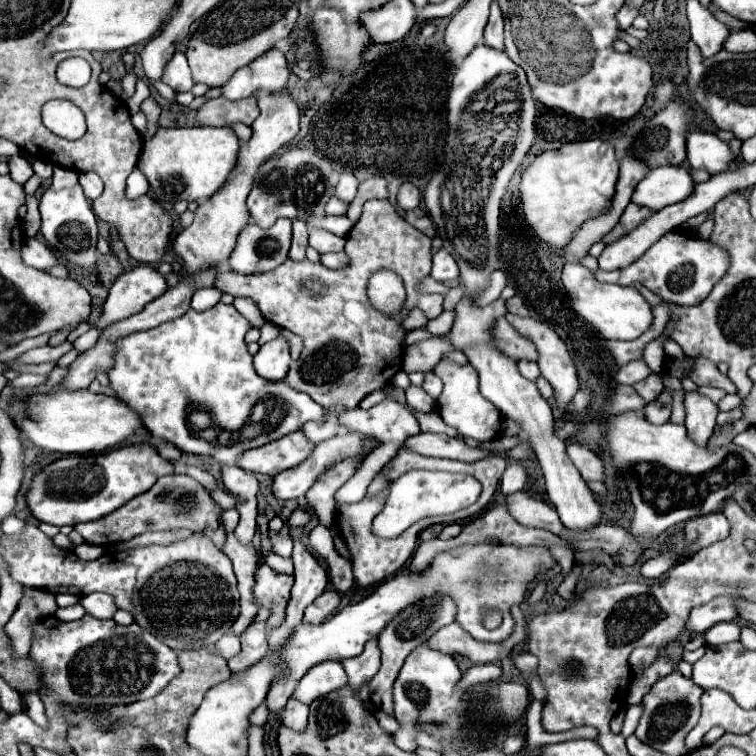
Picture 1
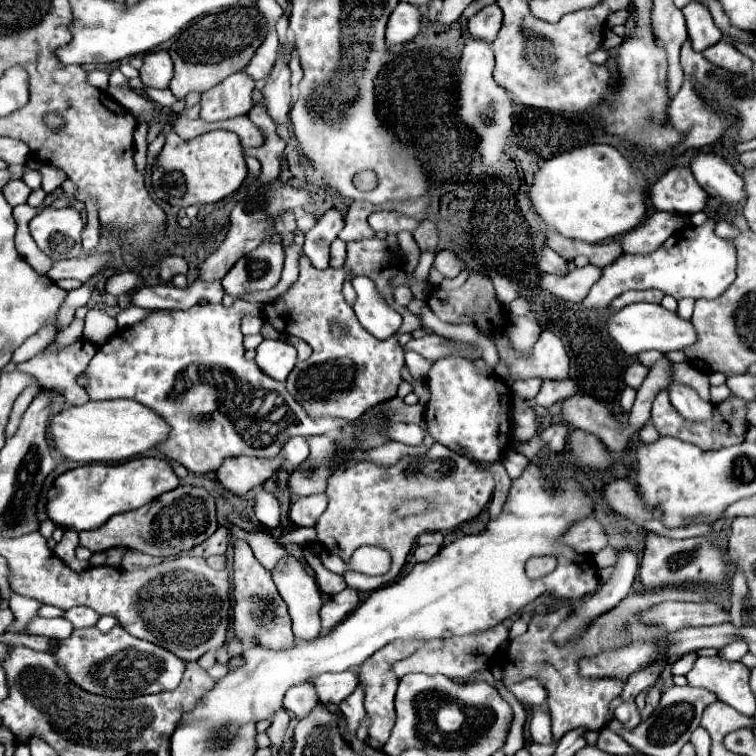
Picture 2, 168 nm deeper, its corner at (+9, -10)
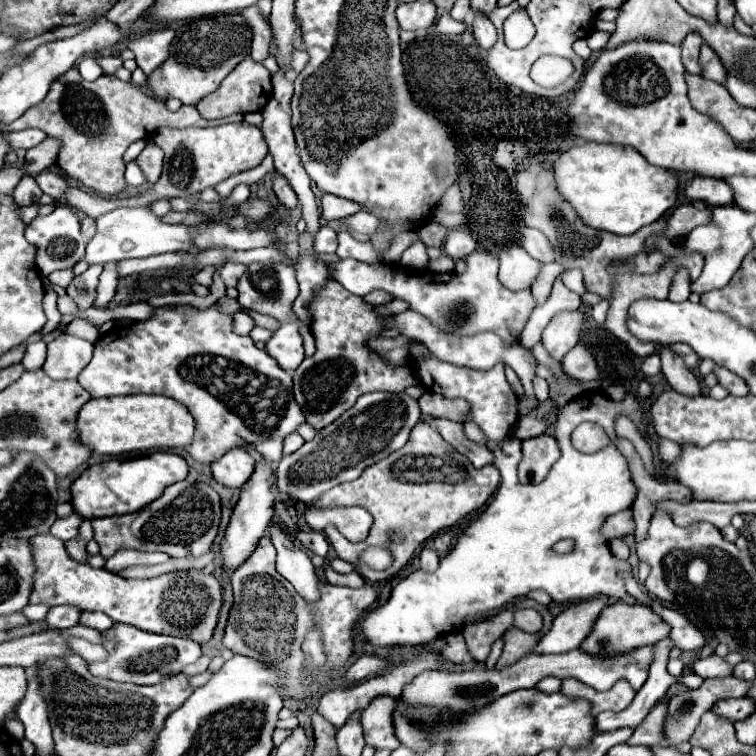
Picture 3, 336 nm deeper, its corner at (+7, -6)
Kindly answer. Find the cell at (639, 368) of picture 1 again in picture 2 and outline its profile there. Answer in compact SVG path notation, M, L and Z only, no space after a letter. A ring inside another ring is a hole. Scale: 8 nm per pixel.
M632 363L624 373L624 383L632 389L638 389L646 379L646 375L648 375L648 369L642 363Z

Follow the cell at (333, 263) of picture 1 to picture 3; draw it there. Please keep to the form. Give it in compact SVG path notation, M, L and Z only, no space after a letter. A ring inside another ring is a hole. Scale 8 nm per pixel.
M322 227L316 235L316 253L318 255L324 255L324 257L330 257L336 253L336 231L330 229L330 227Z

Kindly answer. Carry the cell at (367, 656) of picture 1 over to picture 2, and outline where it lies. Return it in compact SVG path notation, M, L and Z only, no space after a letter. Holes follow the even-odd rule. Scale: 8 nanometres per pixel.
M360 681L354 689L354 693L350 693L342 703L340 703L340 709L346 717L346 723L348 723L348 733L354 735L362 717L366 715L364 711L364 683Z

